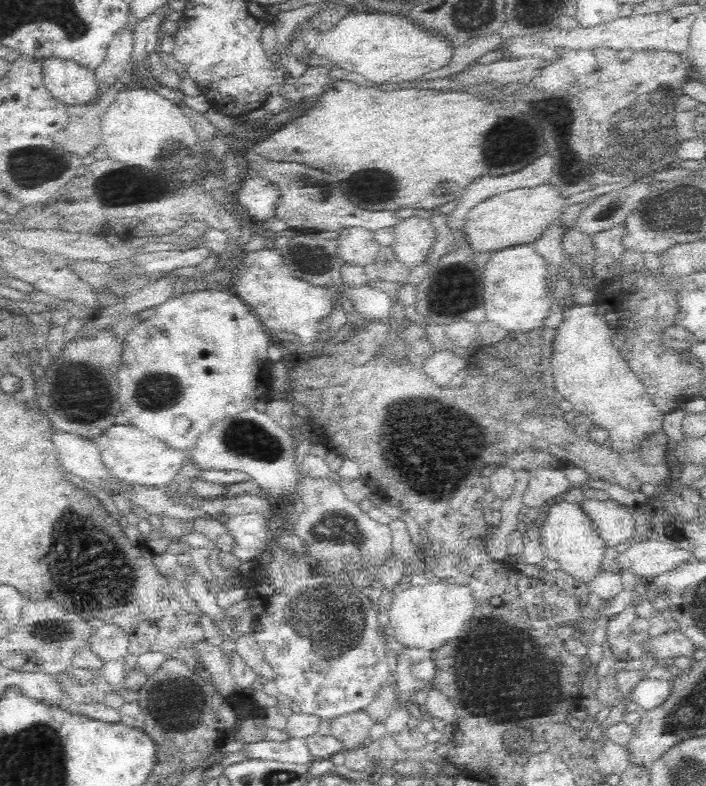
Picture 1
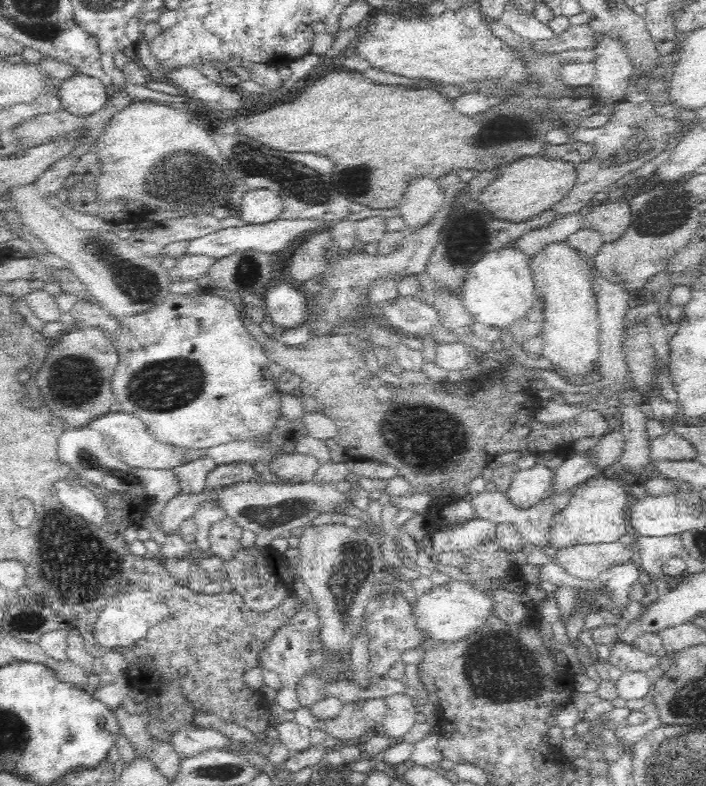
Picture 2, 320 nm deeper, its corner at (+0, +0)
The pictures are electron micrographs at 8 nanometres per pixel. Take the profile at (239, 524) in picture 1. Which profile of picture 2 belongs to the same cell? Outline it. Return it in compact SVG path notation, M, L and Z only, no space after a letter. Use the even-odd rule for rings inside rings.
M222 518L209 530L209 554L218 556L224 561L232 560L232 557L242 550L242 532L244 529L238 526L231 518Z

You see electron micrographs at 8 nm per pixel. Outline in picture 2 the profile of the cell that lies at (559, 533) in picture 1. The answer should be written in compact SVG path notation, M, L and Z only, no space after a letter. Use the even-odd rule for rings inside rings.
M592 477L585 484L579 485L572 491L569 504L559 510L552 517L549 530L550 548L566 550L580 544L606 544L618 542L619 538L629 532L627 516L630 508L630 494L628 487L624 487L619 481L607 478Z

